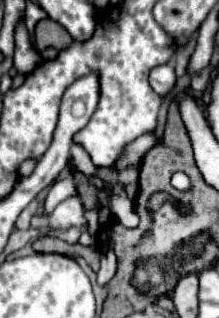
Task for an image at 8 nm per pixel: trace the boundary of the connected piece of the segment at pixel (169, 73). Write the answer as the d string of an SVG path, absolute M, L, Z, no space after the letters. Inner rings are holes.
M166 63L166 65L158 65L150 71L150 87L158 93L158 95L166 95L170 93L170 89L174 87L174 81L176 81L176 75L174 75L174 67L172 63Z

